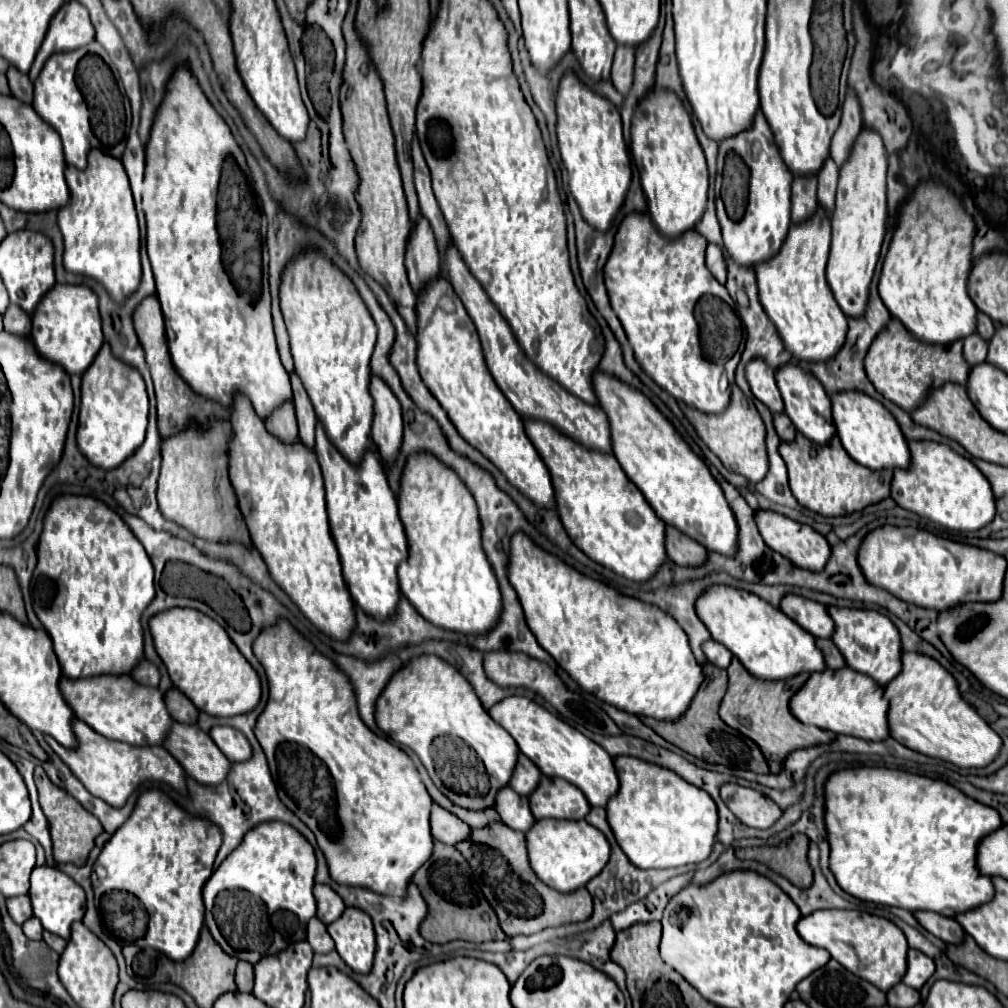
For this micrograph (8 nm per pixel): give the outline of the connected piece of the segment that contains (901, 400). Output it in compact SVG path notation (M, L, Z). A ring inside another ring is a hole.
M890 318L890 324L882 330L882 336L874 340L870 356L866 356L866 374L884 398L892 400L906 412L912 412L924 402L930 388L940 388L946 382L966 384L970 364L966 364L963 356L963 340L951 343L950 348L930 348L930 344L922 344L922 340L910 336L910 332L902 328L900 320Z

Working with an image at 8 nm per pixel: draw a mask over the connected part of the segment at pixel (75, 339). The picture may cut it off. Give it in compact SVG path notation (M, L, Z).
M54 284L32 314L30 334L40 356L64 366L70 374L82 374L102 346L98 296L84 284Z

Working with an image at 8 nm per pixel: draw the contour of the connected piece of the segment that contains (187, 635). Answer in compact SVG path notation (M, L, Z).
M172 608L150 618L156 654L162 658L172 684L184 692L198 710L212 716L236 716L254 710L260 702L260 680L238 652L230 636L210 616L194 608Z

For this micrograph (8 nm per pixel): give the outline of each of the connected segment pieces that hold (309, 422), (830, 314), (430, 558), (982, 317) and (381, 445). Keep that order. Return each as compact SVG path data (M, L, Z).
M294 370L290 372L290 382L292 382L292 394L294 394L294 404L296 404L296 418L298 418L298 432L300 440L314 448L314 426L316 426L316 416L314 416L314 406L310 404L310 398L306 396L306 390L302 388L302 382L298 376L294 376Z
M818 206L816 214L806 220L806 224L790 226L790 232L784 240L782 252L768 260L766 264L758 264L758 292L760 302L774 322L778 334L782 336L786 348L800 360L806 362L824 362L832 358L844 344L848 322L842 312L838 312L838 304L834 304L834 296L830 296L830 288L826 288L826 256L830 252L830 216Z
M416 452L402 470L398 508L410 548L408 561L398 568L402 594L436 626L462 634L488 632L500 618L502 596L482 550L480 518L466 484L430 452Z
M978 312L976 316L976 330L984 340L990 340L990 336L996 332L996 324L990 320L990 316L986 316L984 312Z
M370 376L370 394L374 398L374 420L372 420L372 440L380 450L380 456L390 464L400 450L402 442L402 414L398 398L382 384L380 376Z

